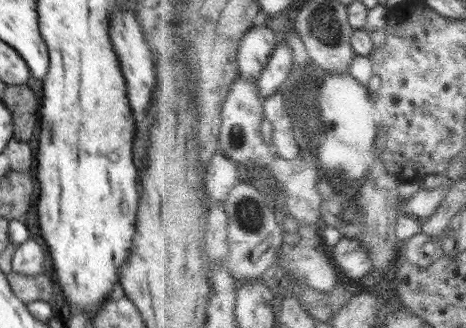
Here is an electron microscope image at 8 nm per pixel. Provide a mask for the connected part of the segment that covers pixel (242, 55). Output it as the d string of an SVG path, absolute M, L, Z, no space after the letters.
M253 27L243 39L239 52L241 74L249 79L260 80L271 56L279 46L279 37L271 27Z

